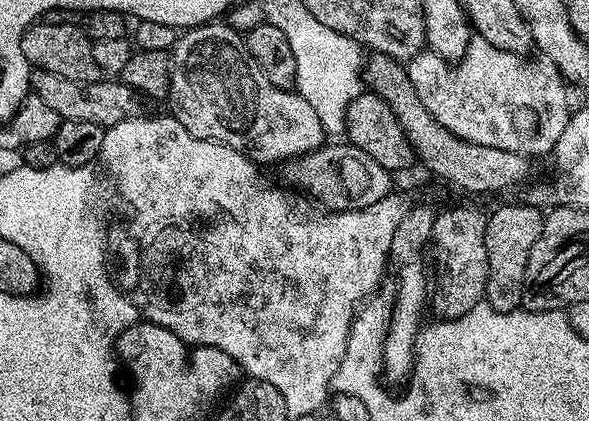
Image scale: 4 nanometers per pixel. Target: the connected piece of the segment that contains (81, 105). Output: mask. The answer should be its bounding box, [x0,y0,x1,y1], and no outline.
[31,70,144,129]

